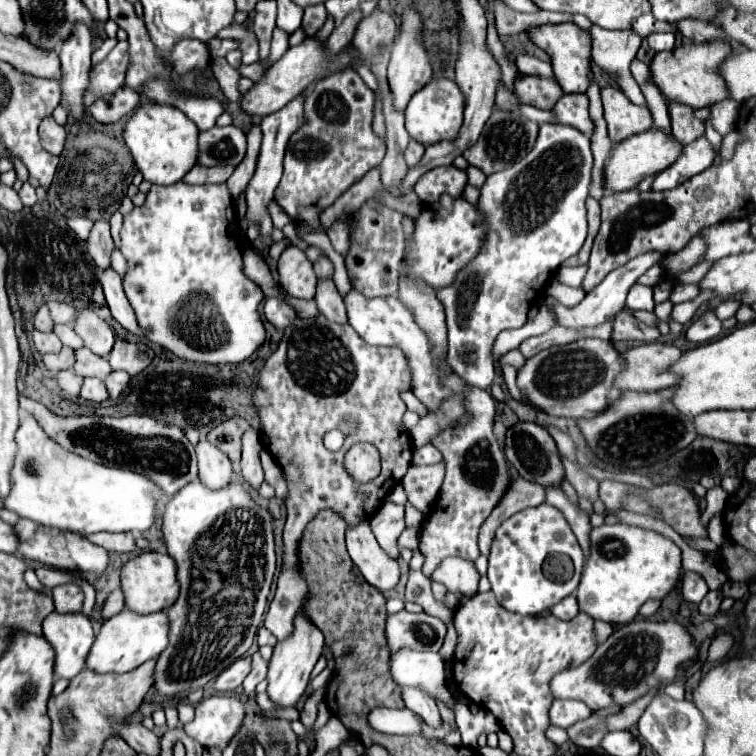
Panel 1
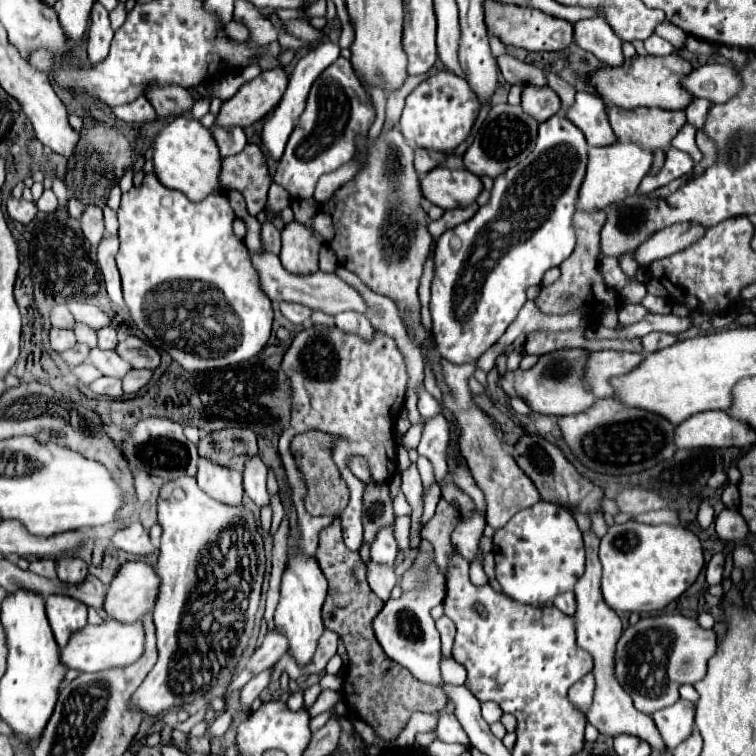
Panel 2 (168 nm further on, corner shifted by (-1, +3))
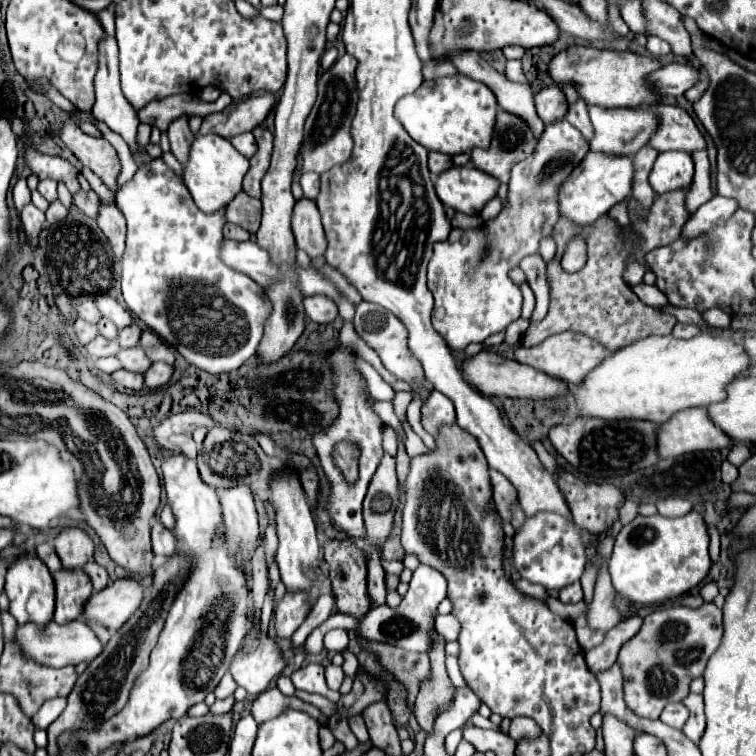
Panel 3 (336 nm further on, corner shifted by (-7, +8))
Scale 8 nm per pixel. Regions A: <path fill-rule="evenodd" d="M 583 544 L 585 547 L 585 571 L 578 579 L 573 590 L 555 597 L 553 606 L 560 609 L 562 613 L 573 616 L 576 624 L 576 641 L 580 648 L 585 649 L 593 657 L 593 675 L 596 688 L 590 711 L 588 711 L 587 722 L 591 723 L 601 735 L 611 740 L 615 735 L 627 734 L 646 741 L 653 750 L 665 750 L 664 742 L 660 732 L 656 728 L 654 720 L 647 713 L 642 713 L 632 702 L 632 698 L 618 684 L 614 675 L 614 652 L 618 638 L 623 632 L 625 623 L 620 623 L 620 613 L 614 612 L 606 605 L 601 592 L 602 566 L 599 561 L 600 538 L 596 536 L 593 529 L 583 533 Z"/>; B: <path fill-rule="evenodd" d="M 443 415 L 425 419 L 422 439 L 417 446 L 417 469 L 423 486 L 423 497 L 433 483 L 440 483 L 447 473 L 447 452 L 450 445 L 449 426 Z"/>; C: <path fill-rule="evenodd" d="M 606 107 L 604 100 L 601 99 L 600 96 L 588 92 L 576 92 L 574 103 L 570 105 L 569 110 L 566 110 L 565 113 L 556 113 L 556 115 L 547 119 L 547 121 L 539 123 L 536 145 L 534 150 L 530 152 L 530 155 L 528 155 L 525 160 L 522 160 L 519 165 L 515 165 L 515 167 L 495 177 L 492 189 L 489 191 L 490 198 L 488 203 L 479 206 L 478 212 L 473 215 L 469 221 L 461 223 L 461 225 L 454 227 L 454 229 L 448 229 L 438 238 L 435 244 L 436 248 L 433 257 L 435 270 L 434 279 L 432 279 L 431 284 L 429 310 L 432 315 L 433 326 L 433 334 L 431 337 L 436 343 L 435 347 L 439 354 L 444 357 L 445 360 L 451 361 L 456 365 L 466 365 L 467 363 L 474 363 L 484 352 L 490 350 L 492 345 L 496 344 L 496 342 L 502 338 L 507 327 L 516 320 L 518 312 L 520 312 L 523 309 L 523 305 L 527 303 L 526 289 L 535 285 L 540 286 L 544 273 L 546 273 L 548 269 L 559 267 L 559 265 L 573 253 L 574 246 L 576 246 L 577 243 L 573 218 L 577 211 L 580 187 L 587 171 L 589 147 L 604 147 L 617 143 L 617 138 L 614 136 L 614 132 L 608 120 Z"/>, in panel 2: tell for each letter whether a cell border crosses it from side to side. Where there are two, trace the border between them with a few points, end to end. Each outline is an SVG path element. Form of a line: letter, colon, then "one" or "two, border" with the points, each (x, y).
A: two, border (573, 590), (576, 607), (575, 613), (572, 615)
B: two, border (420, 456), (423, 455), (430, 461), (436, 481)
C: two, border (564, 113), (583, 134), (589, 146)

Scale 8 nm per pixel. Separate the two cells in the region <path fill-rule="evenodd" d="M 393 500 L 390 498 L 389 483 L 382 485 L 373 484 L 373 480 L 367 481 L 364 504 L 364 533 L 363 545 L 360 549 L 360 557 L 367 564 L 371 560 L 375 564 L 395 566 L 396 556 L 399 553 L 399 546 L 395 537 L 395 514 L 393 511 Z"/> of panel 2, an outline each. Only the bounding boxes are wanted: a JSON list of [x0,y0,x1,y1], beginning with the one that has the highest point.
[[359,479,395,564],[369,524,399,566]]

